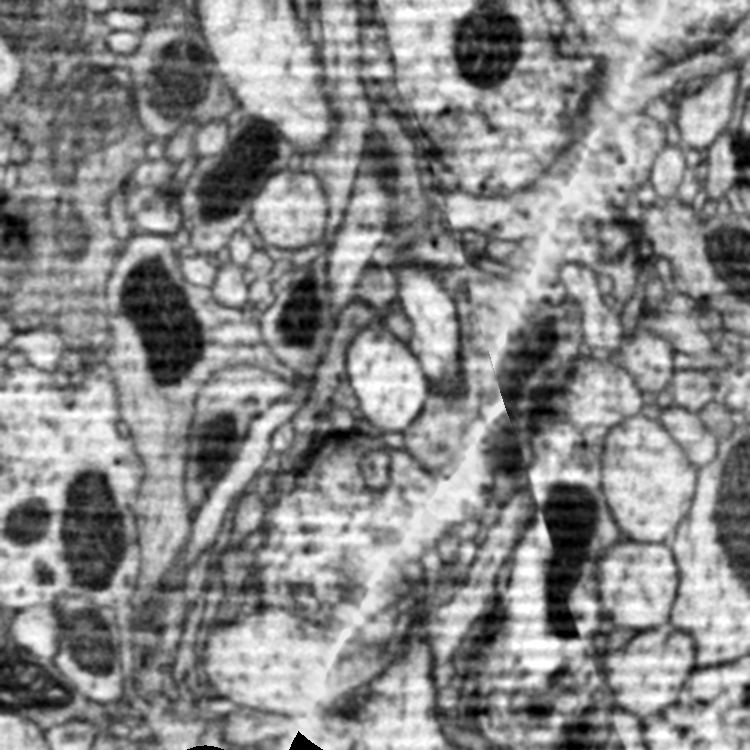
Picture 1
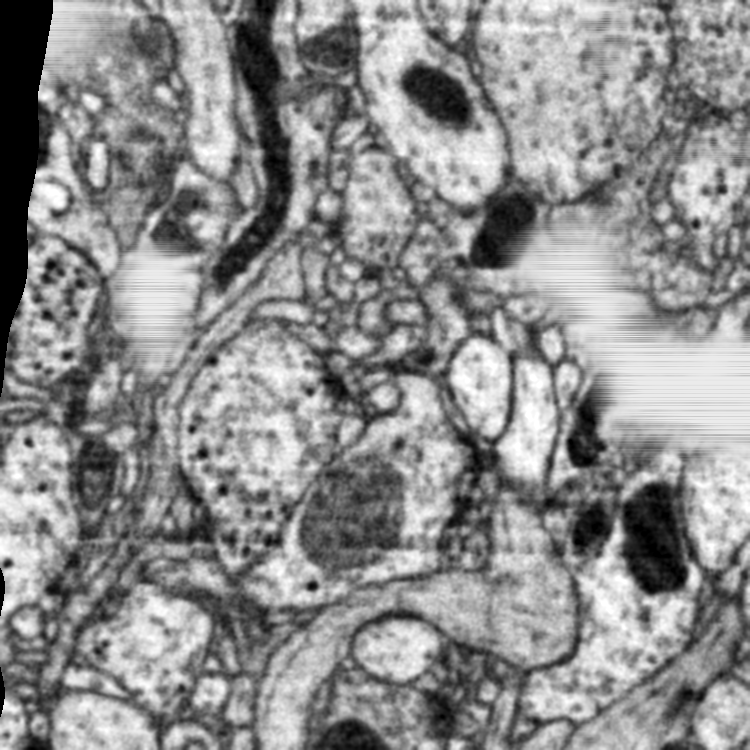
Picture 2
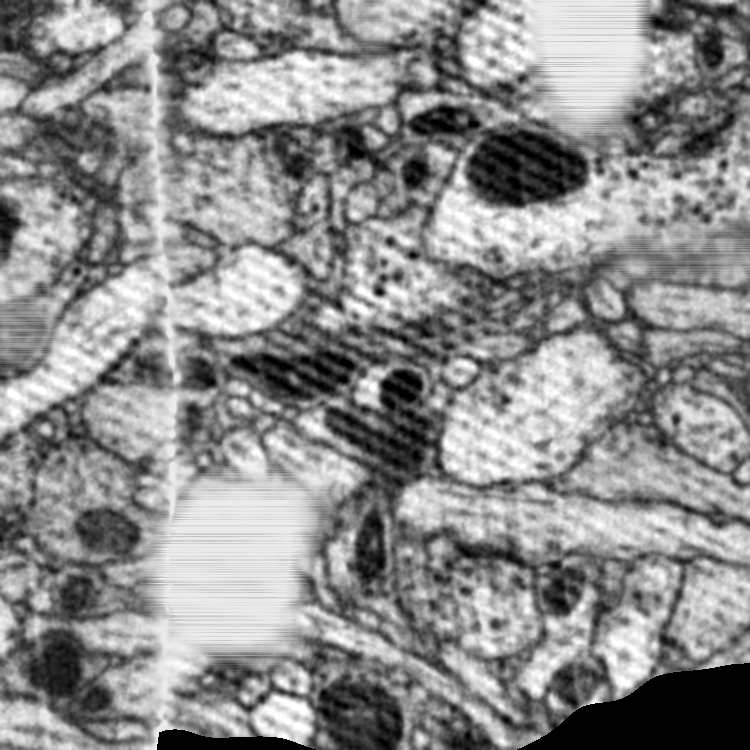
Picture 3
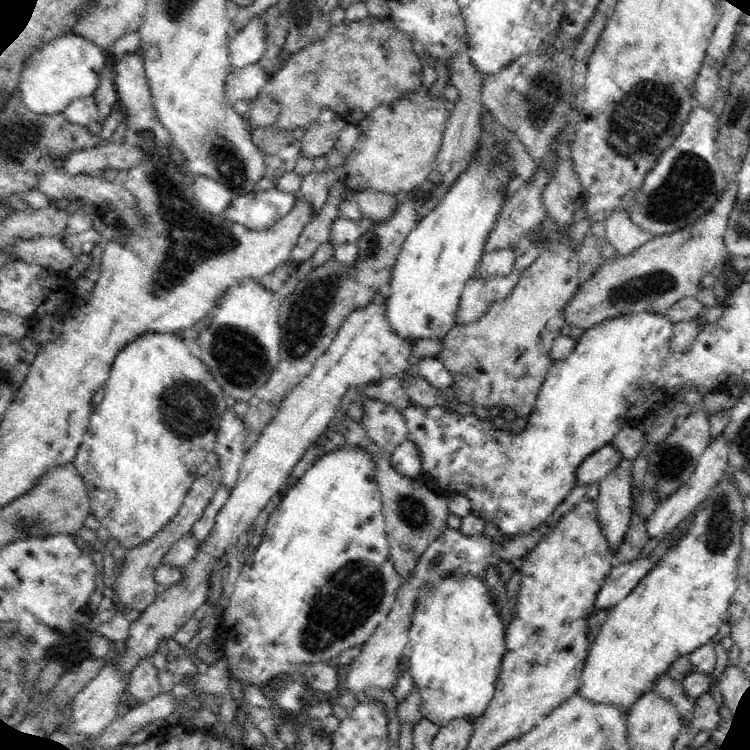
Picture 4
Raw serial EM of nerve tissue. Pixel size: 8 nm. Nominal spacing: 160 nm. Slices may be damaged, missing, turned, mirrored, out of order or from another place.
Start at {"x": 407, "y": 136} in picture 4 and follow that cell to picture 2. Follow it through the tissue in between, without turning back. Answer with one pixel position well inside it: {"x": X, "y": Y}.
{"x": 379, "y": 221}

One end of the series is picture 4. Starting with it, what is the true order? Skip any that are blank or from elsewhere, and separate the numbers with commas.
4, 3, 1, 2

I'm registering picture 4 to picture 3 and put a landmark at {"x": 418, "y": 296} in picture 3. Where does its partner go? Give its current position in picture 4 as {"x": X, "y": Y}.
{"x": 312, "y": 436}

